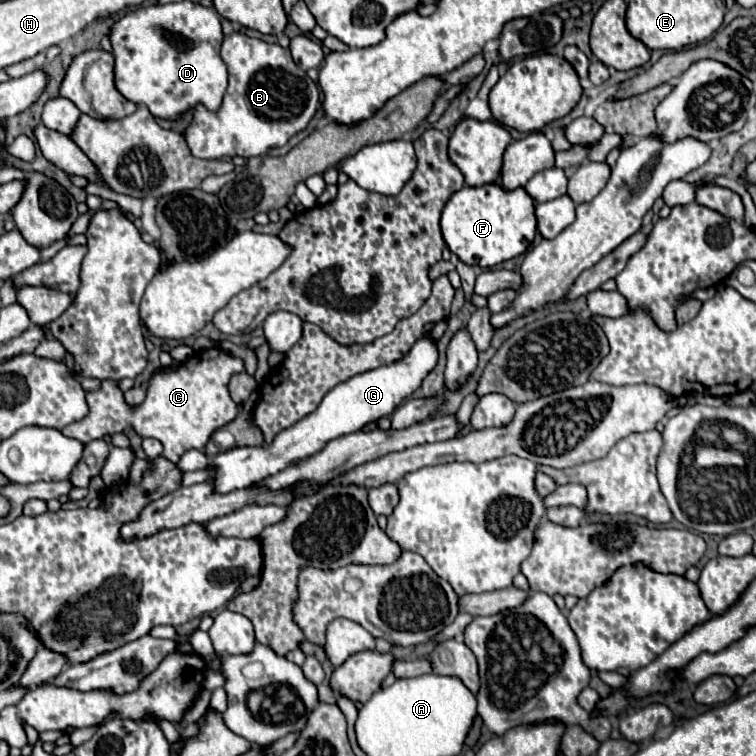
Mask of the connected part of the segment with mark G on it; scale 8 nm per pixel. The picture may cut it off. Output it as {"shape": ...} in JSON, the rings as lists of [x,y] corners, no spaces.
{"shape":[[[430,333],[420,337],[416,345],[392,365],[382,365],[370,371],[364,371],[356,377],[350,377],[348,381],[336,385],[318,405],[318,409],[292,427],[284,429],[276,435],[276,439],[270,445],[260,447],[234,447],[228,451],[218,453],[210,465],[214,467],[214,487],[218,493],[230,493],[234,489],[244,489],[256,481],[262,481],[266,477],[272,477],[280,473],[282,469],[290,467],[292,463],[316,455],[324,445],[336,437],[360,431],[372,421],[378,421],[380,417],[390,415],[406,397],[410,397],[424,381],[424,377],[436,367],[438,363],[438,341]]]}

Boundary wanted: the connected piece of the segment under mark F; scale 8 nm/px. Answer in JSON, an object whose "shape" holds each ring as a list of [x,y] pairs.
{"shape":[[[498,183],[480,187],[464,185],[442,211],[442,235],[450,251],[472,267],[494,267],[528,249],[536,235],[534,201],[524,187],[506,191]]]}

